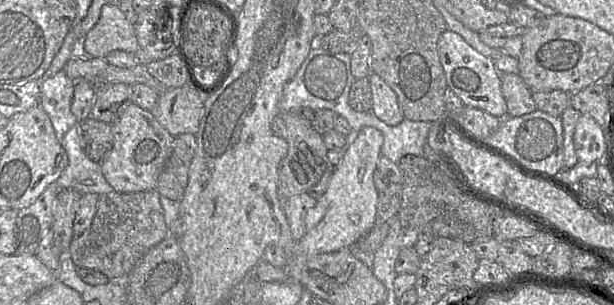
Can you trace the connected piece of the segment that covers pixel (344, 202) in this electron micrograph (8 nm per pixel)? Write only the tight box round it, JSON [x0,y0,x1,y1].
[299,127,383,255]

